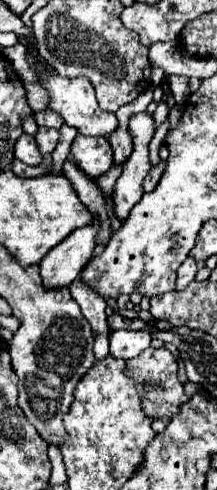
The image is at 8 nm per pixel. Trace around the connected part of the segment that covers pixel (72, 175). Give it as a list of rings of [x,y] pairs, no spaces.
[[[67,159],[63,163],[63,175],[69,179],[71,187],[77,191],[81,203],[91,211],[97,213],[101,219],[101,231],[99,231],[99,241],[97,243],[107,243],[111,237],[111,225],[107,219],[107,209],[105,209],[105,199],[101,189],[95,185],[95,181],[83,173],[79,167],[75,167],[73,159]]]

